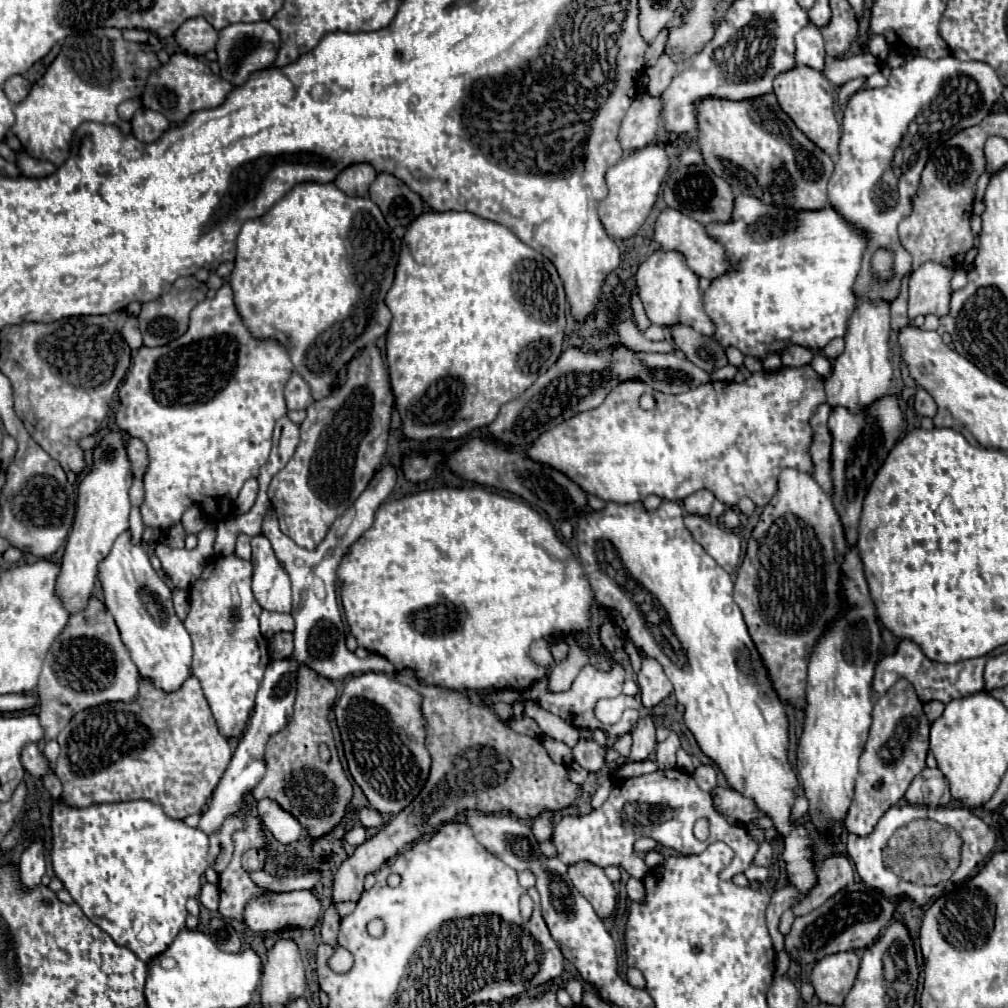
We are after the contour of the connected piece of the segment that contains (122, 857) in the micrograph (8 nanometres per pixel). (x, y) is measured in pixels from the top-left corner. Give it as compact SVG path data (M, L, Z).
M149 801L103 803L83 809L57 803L51 815L51 831L53 871L63 881L85 917L101 927L117 945L125 945L145 963L149 957L165 951L173 937L185 927L187 899L199 895L201 875L207 869L205 855L209 837L199 829L187 827L183 821L165 817L161 807Z

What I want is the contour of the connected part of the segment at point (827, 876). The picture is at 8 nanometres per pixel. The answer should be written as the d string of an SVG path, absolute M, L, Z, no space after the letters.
M829 855L825 865L819 869L819 883L807 893L807 897L793 907L795 915L805 915L821 907L833 893L843 889L853 881L853 865L847 855Z

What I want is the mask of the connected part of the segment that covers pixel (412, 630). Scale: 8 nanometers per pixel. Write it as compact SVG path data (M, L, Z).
M483 487L419 491L415 495L407 495L403 499L383 503L375 513L375 521L371 529L365 531L363 539L359 539L343 557L337 575L343 581L341 603L343 603L345 619L359 647L389 659L397 669L413 667L417 671L417 677L427 685L439 685L455 691L489 691L489 689L507 689L507 687L517 691L529 689L529 685L545 673L545 669L535 667L535 663L527 657L531 643L541 637L547 639L555 631L563 633L563 637L585 631L589 621L589 607L593 601L593 591L589 587L581 563L575 559L573 551L555 535L553 525L525 503L487 491Z

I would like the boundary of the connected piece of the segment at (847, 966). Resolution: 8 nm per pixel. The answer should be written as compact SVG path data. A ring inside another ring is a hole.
M853 951L835 953L833 957L823 957L821 961L817 961L817 965L811 971L811 985L815 987L815 995L819 997L819 1001L825 1005L843 1005L845 995L855 983L857 971L859 971L859 957Z

